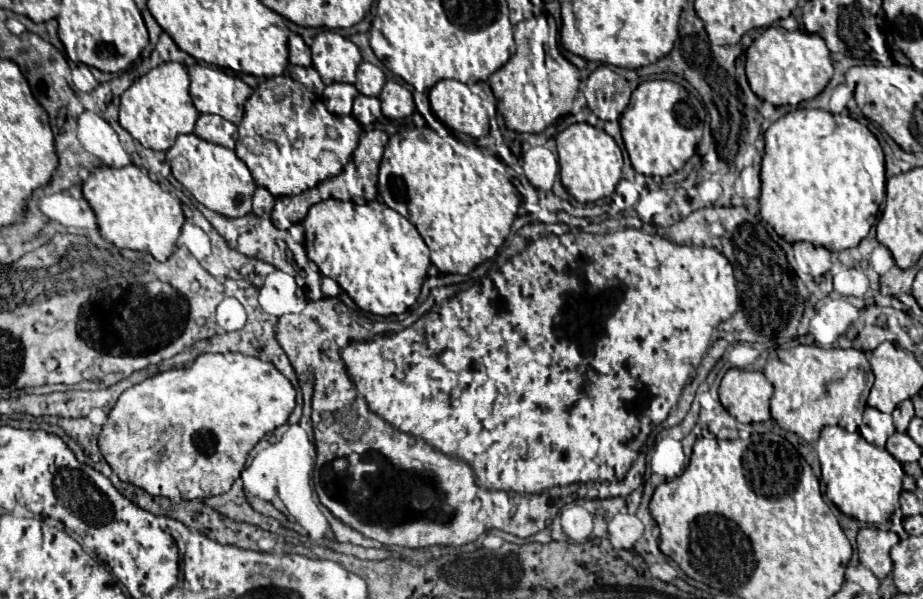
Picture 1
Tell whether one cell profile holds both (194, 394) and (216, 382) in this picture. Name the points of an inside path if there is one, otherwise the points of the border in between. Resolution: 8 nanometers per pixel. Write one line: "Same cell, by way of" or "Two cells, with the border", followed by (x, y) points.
Same cell, by way of (201, 377)

